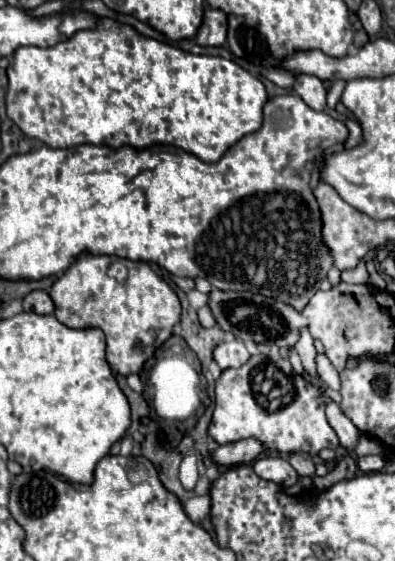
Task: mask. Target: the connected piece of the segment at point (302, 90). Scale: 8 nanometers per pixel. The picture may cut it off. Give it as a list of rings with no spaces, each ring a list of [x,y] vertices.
[[[300,74],[296,76],[292,88],[312,110],[326,110],[326,88],[322,80],[308,74]]]

